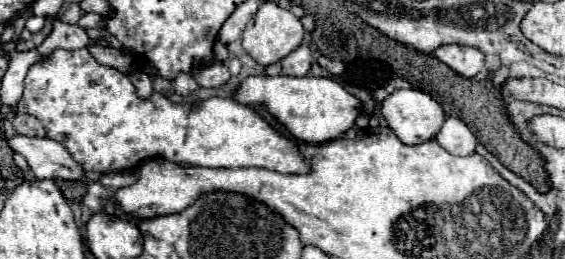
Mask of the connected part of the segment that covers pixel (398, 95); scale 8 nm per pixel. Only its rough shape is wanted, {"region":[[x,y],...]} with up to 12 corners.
{"region":[[394,90],[380,108],[404,144],[442,126],[442,106],[422,90]]}

